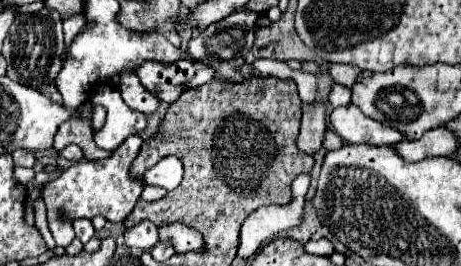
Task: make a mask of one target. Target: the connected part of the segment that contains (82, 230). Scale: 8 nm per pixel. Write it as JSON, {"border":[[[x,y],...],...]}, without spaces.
{"border":[[[76,219],[74,221],[74,233],[76,233],[76,237],[82,241],[82,243],[88,243],[90,241],[90,237],[94,235],[94,227],[92,227],[92,221],[90,219]]]}

